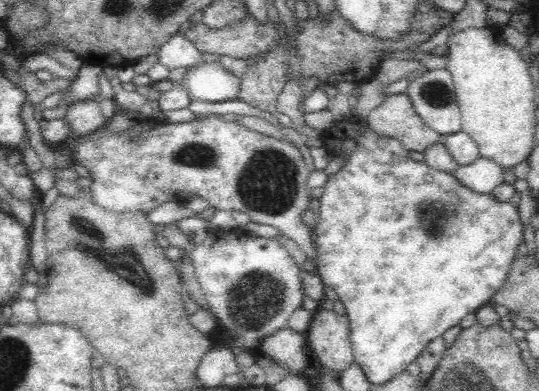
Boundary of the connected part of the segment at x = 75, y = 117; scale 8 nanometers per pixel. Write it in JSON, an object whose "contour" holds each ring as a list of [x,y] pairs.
{"contour":[[[93,99],[71,103],[63,119],[69,124],[70,130],[75,131],[69,138],[81,138],[105,125],[100,107]]]}

